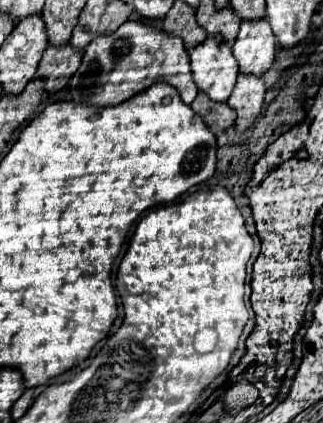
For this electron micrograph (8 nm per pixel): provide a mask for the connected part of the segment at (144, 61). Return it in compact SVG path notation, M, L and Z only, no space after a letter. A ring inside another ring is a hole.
M129 20L115 34L103 34L85 48L81 66L69 80L69 96L73 102L107 108L133 98L157 82L177 88L185 104L191 104L197 96L197 86L189 68L189 54L183 40L157 32L143 22Z

